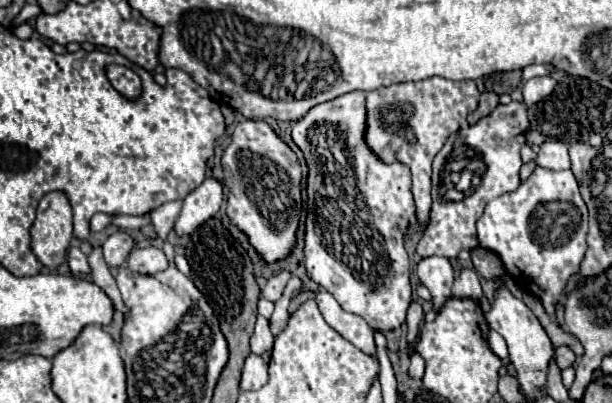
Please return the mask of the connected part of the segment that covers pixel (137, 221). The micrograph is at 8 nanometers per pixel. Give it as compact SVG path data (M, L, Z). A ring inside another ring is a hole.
M141 214L141 216L115 216L113 218L113 224L117 228L123 228L123 230L139 230L139 228L147 226L149 222L151 222L149 214Z

